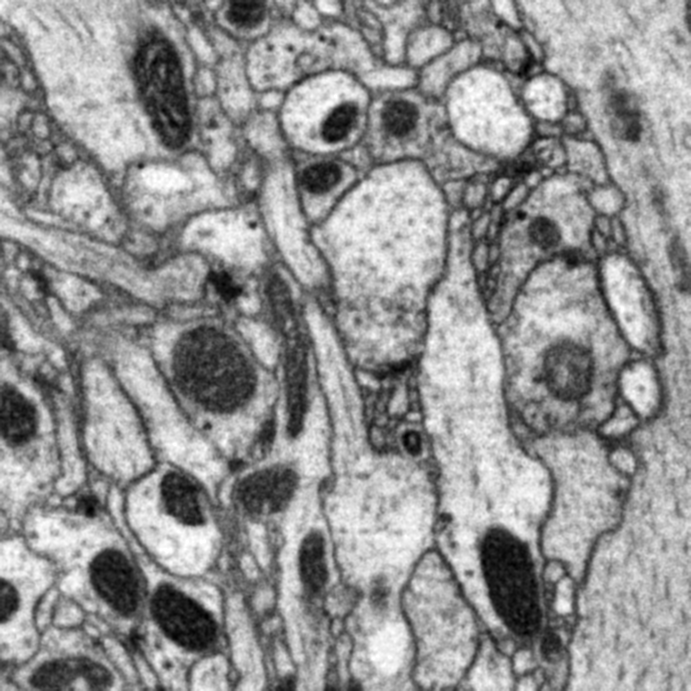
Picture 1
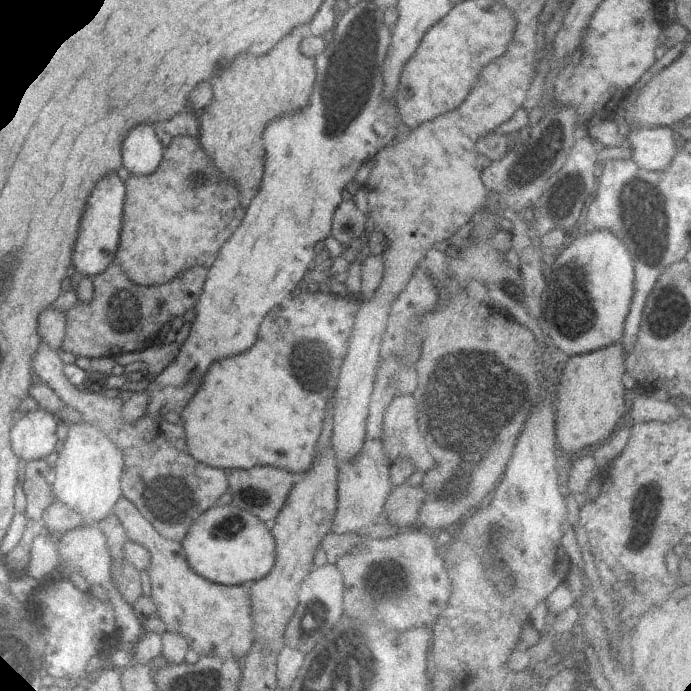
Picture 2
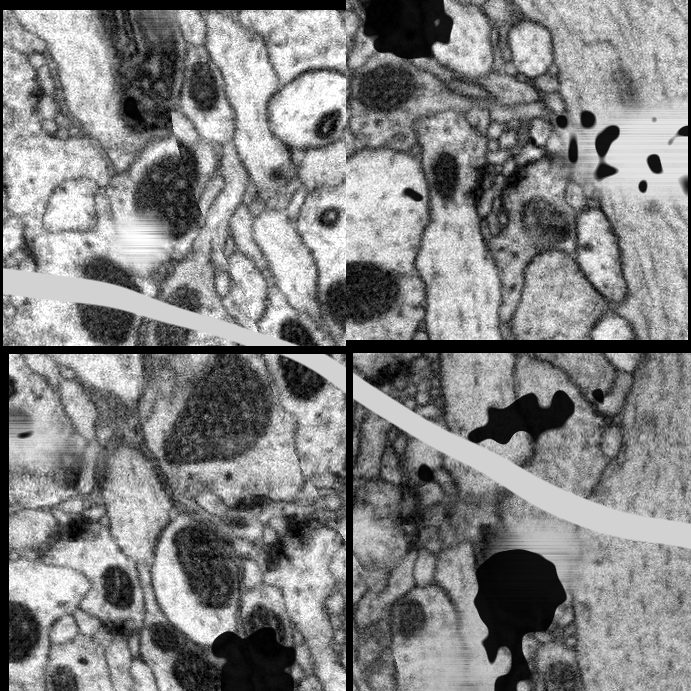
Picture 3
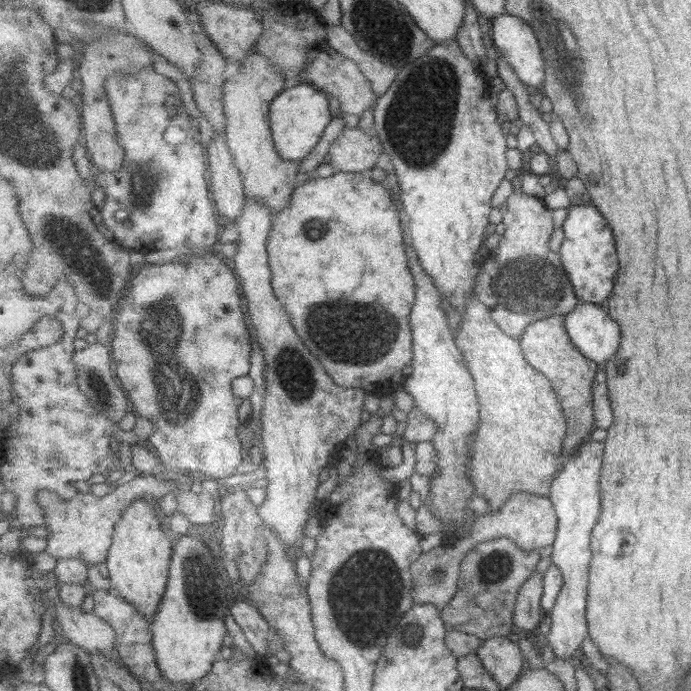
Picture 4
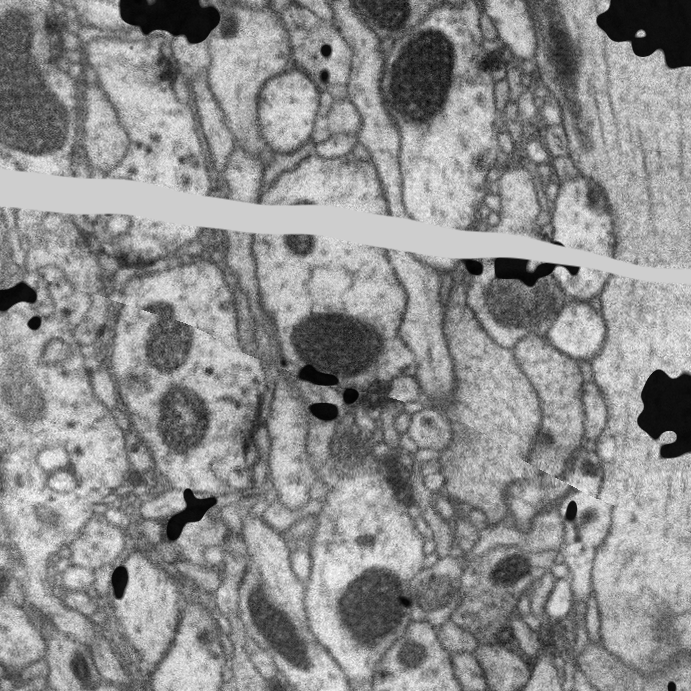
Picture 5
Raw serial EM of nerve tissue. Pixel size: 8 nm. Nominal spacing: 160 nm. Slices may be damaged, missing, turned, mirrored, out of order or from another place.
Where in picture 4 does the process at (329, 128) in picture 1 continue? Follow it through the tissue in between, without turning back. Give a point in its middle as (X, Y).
(300, 115)

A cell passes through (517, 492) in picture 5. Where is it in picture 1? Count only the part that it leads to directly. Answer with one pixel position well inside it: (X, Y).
(565, 351)

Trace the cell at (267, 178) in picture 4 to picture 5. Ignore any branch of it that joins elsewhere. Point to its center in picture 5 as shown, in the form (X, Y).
(250, 47)

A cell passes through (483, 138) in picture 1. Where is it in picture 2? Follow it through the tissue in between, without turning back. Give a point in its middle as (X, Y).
(87, 468)

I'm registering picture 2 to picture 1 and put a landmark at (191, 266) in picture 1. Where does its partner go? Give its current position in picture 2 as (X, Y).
(420, 502)

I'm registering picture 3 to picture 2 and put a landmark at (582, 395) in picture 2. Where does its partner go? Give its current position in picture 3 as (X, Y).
(135, 479)

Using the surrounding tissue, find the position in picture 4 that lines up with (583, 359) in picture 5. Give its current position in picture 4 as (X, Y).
(593, 349)

